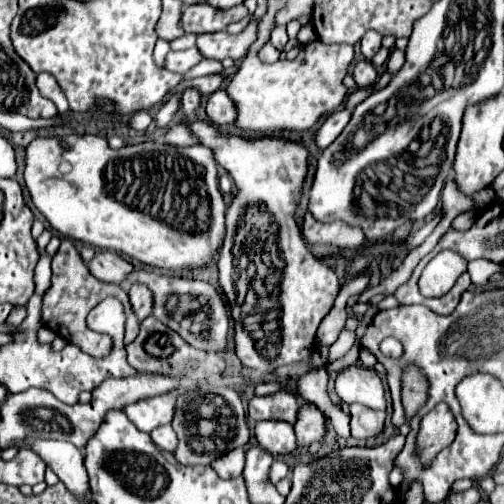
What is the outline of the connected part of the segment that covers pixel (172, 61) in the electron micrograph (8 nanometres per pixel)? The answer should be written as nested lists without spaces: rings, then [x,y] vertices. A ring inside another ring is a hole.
[[[196,47],[186,49],[186,51],[170,51],[166,55],[166,69],[184,75],[190,67],[194,67],[202,59],[200,51]]]

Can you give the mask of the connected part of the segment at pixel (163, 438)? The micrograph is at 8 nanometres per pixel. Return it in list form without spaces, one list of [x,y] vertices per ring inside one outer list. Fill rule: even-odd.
[[[164,425],[164,427],[158,427],[150,433],[152,441],[162,449],[162,451],[168,451],[168,453],[174,453],[178,445],[178,437],[174,433],[174,429],[170,425]]]

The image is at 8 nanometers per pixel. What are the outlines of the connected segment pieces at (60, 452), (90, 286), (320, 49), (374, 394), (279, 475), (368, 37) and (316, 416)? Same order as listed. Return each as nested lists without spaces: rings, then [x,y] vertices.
[[[26,439],[26,445],[30,445],[30,449],[36,451],[54,469],[54,473],[60,477],[60,481],[78,499],[84,499],[84,495],[90,493],[82,451],[76,449],[72,443]]]
[[[62,239],[62,245],[56,251],[54,259],[52,259],[52,279],[50,279],[48,291],[44,293],[44,301],[42,301],[42,321],[44,321],[44,325],[50,327],[62,339],[66,339],[70,343],[76,343],[84,353],[94,355],[94,357],[104,357],[104,355],[108,355],[112,351],[112,339],[108,335],[98,335],[96,331],[88,329],[86,315],[88,315],[88,311],[92,307],[96,307],[96,303],[104,301],[106,297],[116,297],[124,305],[126,343],[132,343],[134,337],[138,335],[138,319],[132,313],[126,291],[120,285],[96,281],[96,277],[92,277],[86,263],[82,261],[76,245],[70,239]]]
[[[322,41],[306,43],[302,45],[296,59],[276,61],[274,65],[246,55],[240,69],[226,87],[228,95],[238,107],[236,125],[244,131],[246,137],[310,129],[322,115],[342,107],[348,95],[342,79],[346,77],[352,61],[352,45],[324,45]]]
[[[346,367],[336,377],[336,393],[344,403],[360,403],[372,409],[386,409],[386,393],[374,369]]]
[[[274,461],[272,467],[270,467],[270,473],[268,473],[268,479],[272,485],[276,485],[278,481],[282,481],[286,475],[288,475],[290,467],[284,463],[284,461]]]
[[[368,31],[368,33],[362,37],[362,41],[360,41],[360,49],[362,49],[362,55],[364,55],[368,61],[378,53],[378,49],[380,49],[380,41],[382,41],[382,35],[376,33],[376,31]]]
[[[302,405],[294,431],[298,445],[312,445],[314,441],[322,441],[326,435],[326,417],[318,407]]]

